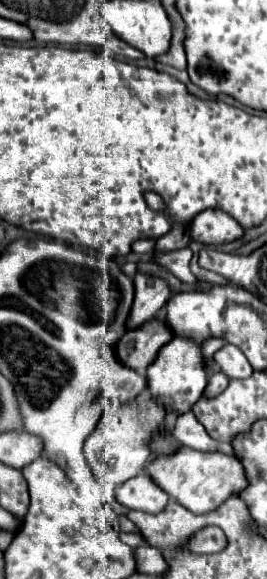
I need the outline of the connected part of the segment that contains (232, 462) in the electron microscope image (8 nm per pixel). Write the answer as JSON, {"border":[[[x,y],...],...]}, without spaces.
{"border":[[[181,447],[175,455],[165,459],[153,459],[147,465],[147,471],[155,479],[155,483],[161,485],[163,491],[167,491],[169,497],[179,499],[179,503],[195,515],[219,509],[221,503],[225,503],[231,497],[237,497],[249,485],[247,473],[243,471],[243,465],[237,457],[217,451],[205,453],[191,447]]]}

